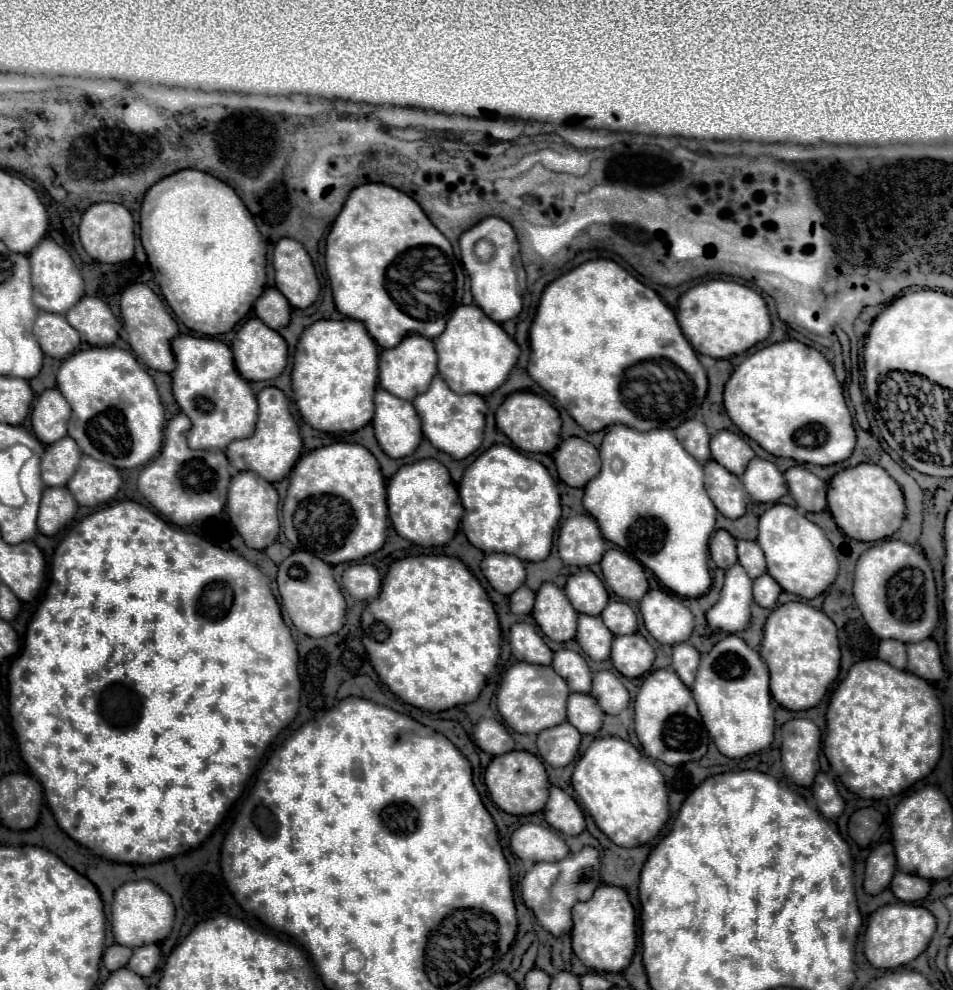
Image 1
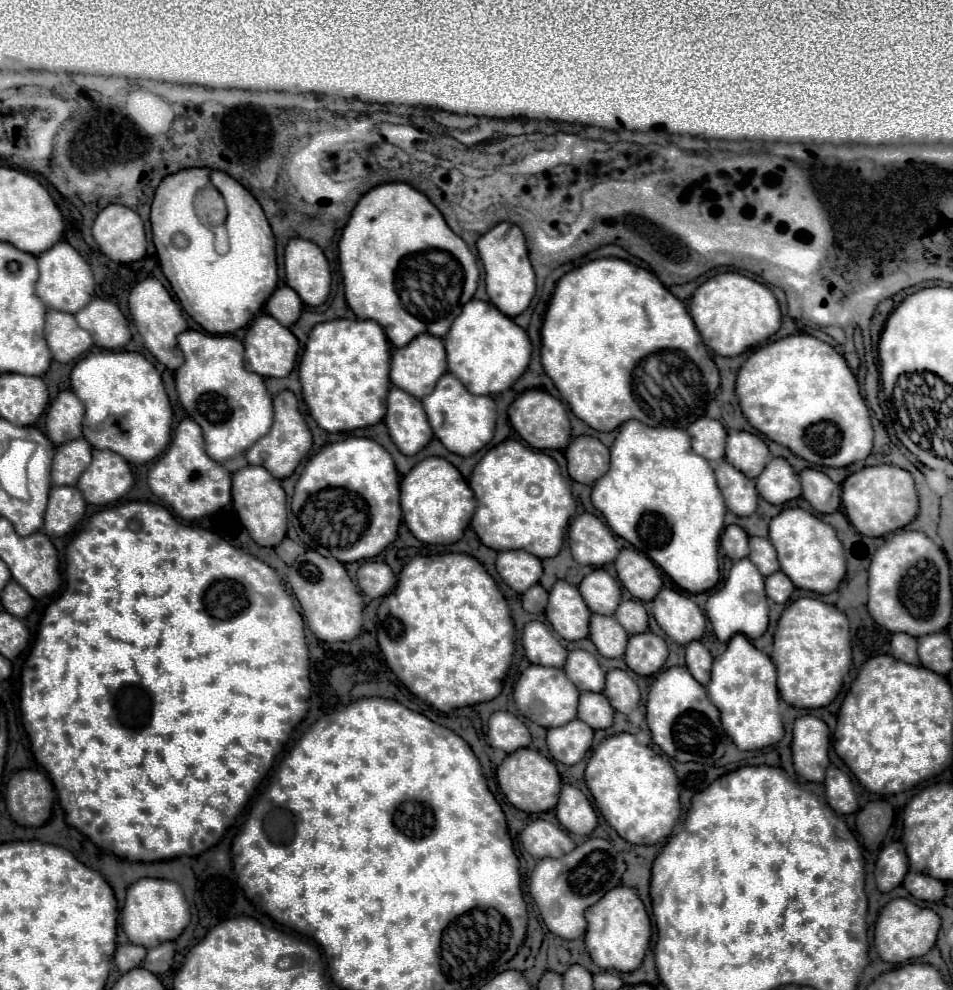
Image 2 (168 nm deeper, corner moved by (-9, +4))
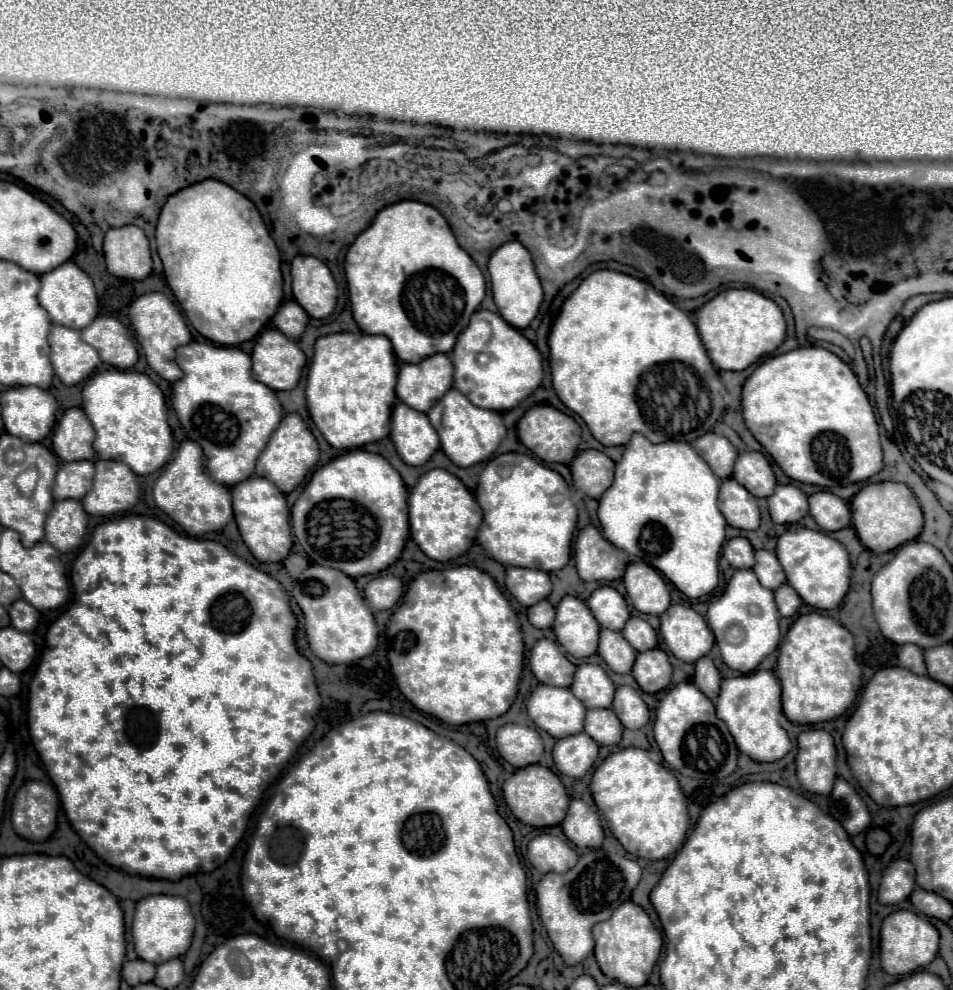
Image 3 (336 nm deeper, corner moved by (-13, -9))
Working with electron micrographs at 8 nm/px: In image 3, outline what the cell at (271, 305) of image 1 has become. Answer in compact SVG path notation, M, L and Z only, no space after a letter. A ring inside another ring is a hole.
M295 301L283 303L277 311L277 315L273 317L273 327L279 329L289 339L299 339L307 327L307 323L309 323L309 315L305 315L301 305Z

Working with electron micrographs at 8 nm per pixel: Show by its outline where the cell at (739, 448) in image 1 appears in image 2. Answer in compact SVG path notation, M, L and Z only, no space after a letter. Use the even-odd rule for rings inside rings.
M737 430L729 432L725 460L741 470L747 478L757 478L757 474L761 474L765 464L771 460L771 452L759 436Z

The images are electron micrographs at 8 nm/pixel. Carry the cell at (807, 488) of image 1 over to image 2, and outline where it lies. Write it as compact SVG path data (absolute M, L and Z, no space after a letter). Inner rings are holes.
M805 468L801 474L803 498L821 514L831 514L841 506L841 486L827 474L815 468Z

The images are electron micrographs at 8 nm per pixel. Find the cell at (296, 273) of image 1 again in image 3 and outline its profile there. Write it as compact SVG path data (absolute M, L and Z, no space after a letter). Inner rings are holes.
M297 255L291 263L295 301L313 317L325 319L337 305L337 285L323 261L309 255Z

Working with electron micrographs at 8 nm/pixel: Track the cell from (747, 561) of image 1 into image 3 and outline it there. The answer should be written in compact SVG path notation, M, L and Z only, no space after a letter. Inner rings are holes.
M761 549L761 551L755 551L755 559L757 559L757 563L755 563L753 571L763 587L775 591L779 585L783 585L787 581L785 571L775 553Z

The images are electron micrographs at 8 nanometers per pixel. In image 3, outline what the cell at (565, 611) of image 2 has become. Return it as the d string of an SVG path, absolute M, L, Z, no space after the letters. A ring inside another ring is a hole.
M563 597L557 605L557 617L553 623L557 641L573 657L589 657L597 651L599 623L595 621L589 607L577 597Z

